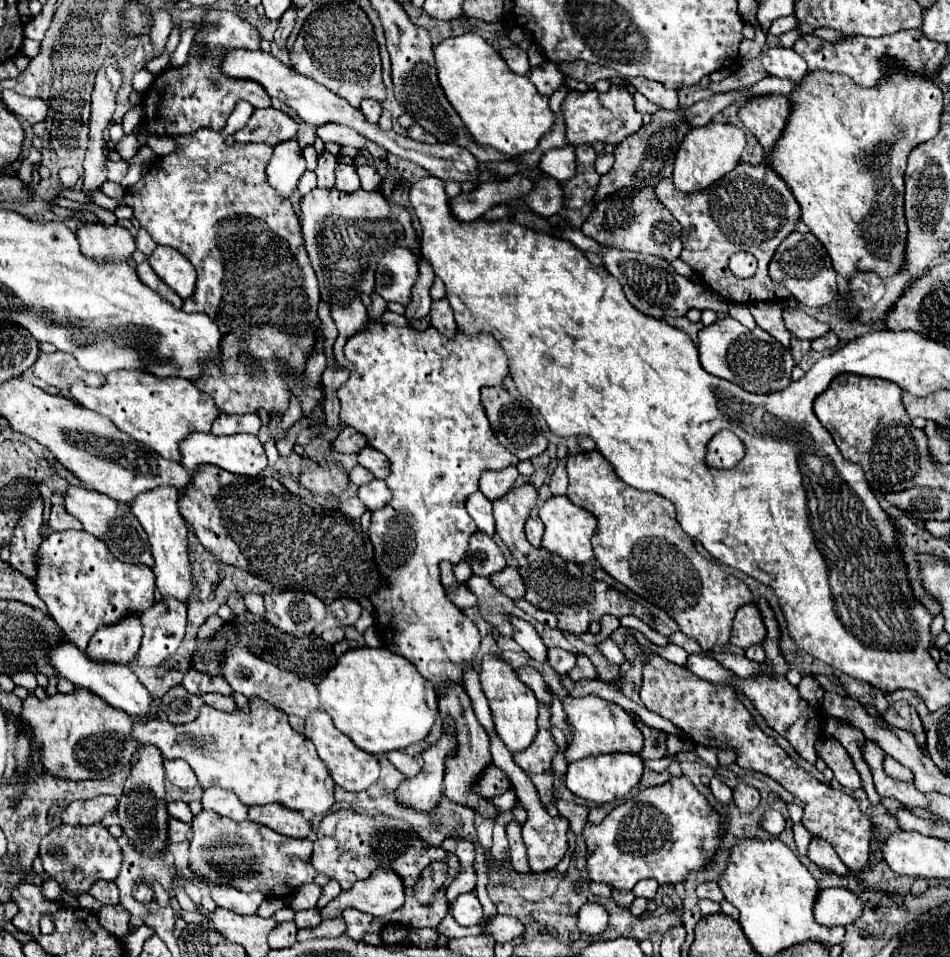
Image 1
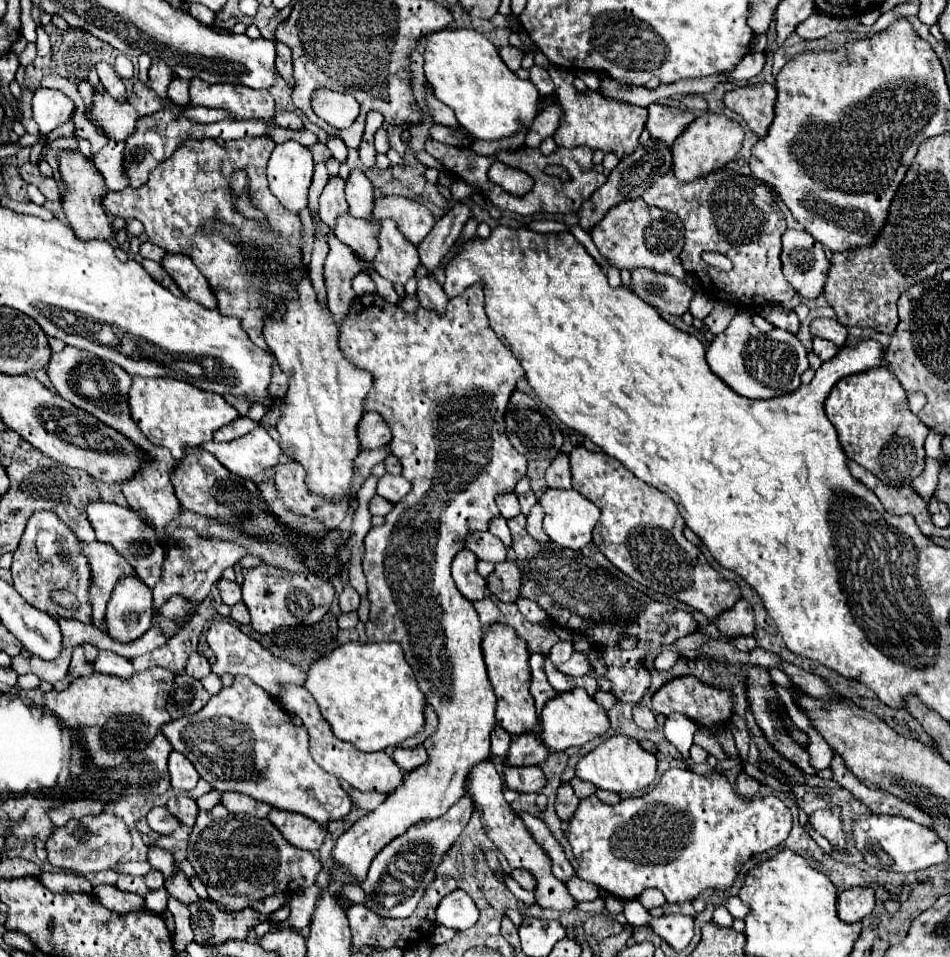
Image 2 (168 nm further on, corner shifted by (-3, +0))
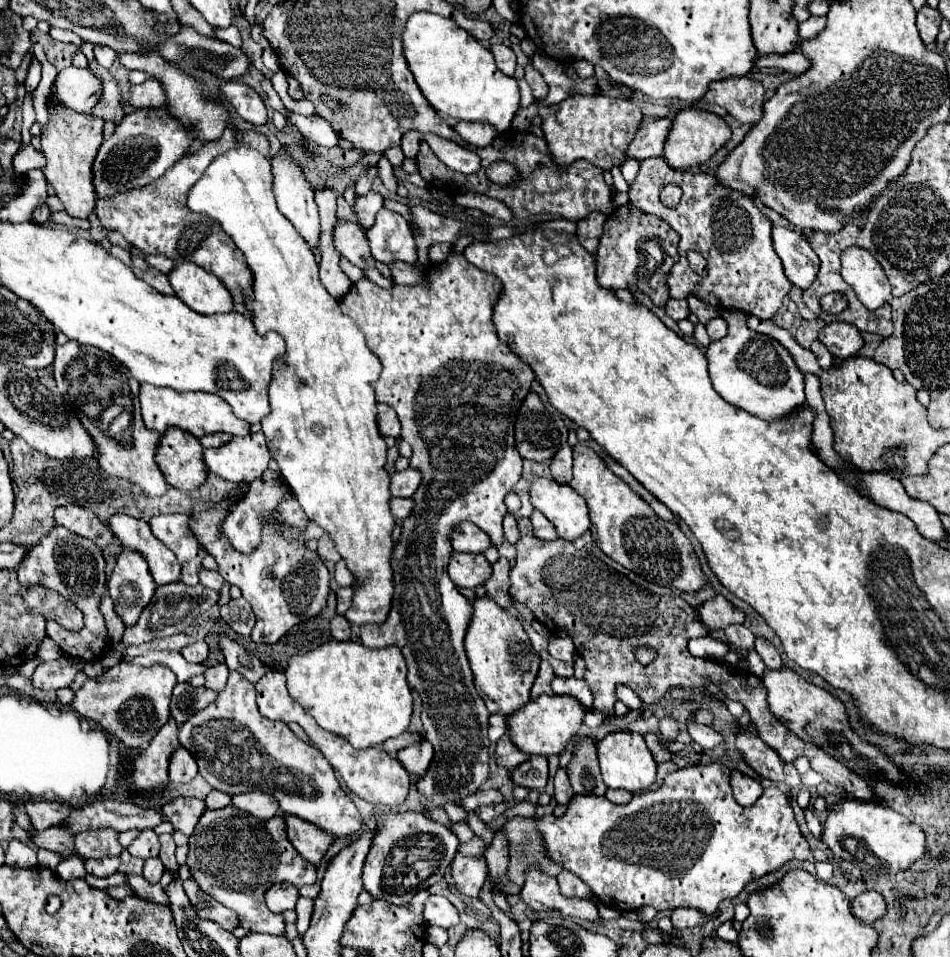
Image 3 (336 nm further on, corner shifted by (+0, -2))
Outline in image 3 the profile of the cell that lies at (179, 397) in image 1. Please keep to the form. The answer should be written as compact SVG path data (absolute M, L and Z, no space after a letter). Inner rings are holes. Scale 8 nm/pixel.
M142 383L140 387L140 405L142 405L142 417L144 423L158 431L160 435L164 433L166 427L176 425L180 429L190 431L194 437L204 437L208 433L230 433L236 437L244 437L250 433L250 425L242 419L238 419L224 399L208 393L192 393L192 391L174 391L172 387L154 387L148 383Z

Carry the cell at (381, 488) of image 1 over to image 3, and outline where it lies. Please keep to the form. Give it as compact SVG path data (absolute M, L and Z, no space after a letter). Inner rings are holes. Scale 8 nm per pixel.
M408 467L406 471L396 471L392 475L392 495L394 497L412 497L416 493L416 489L420 487L422 481L422 473L418 469Z

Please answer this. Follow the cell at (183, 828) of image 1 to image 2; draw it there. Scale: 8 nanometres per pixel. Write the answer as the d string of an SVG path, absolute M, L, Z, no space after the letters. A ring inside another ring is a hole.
M155 807L147 813L147 823L153 831L157 831L159 835L171 835L173 831L177 831L181 827L179 819L175 819L175 815L171 815L165 807Z

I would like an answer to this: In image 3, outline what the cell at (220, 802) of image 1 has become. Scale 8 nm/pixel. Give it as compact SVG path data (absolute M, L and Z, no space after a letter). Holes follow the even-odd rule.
M240 793L232 797L232 805L258 819L272 819L274 815L278 815L278 801L270 793Z

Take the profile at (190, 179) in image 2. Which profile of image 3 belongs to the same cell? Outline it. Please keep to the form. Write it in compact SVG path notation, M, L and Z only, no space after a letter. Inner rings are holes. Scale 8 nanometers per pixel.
M226 129L218 141L206 143L196 153L182 157L176 165L168 169L164 177L160 177L160 181L154 181L140 189L130 189L124 195L98 199L94 211L104 229L122 233L124 239L132 243L136 249L148 255L162 253L176 263L196 263L204 271L216 275L232 293L234 309L250 317L250 311L242 303L244 295L252 295L252 273L244 265L244 255L236 249L236 245L232 245L232 239L220 229L220 225L216 225L212 217L204 213L192 213L186 207L188 189L202 177L204 169L212 163L212 159L241 144L252 145L256 151L268 155L268 139L264 135L256 131L238 131L238 135L234 136L232 129Z

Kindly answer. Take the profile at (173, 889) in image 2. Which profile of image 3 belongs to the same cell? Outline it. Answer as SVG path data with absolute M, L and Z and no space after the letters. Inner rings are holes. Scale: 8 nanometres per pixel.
M160 835L160 859L164 863L164 867L172 869L172 875L178 877L178 863L174 857L174 839L172 835Z

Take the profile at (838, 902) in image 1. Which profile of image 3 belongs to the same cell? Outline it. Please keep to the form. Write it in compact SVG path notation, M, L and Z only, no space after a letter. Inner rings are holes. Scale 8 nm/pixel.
M866 891L860 897L852 899L852 913L864 923L872 923L886 915L886 901L880 893Z

